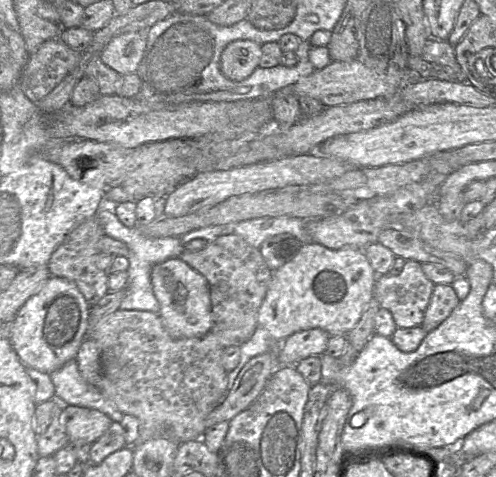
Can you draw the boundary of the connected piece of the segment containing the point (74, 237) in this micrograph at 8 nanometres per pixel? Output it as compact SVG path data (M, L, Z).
M95 216L91 217L79 224L67 235L52 253L47 263L51 275L73 282L90 307L94 306L109 292L107 285L108 274L100 270L95 264L96 256L100 252L98 241L103 235L105 235L103 228L97 218Z

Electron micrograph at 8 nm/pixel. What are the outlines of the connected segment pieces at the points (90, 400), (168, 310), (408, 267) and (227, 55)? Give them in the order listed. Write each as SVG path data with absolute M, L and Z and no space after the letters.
M76 359L49 374L55 388L54 399L62 405L98 410L120 424L123 414L106 399L98 387L86 382L79 372Z
M170 258L156 264L151 270L153 294L157 299L160 316L167 333L176 339L202 337L211 330L211 303L205 278L179 258Z
M406 260L399 275L377 276L373 288L373 301L392 314L397 328L413 328L422 325L434 286L435 284L424 274L421 263Z
M252 40L232 41L221 53L221 72L230 80L244 80L258 68L261 55L259 43Z

